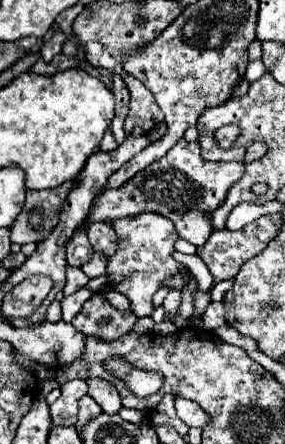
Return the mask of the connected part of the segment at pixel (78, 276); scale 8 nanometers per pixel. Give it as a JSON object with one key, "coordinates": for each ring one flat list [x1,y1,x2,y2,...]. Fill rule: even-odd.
{"coordinates":[[67,267,67,285,65,285,63,293,65,293,65,295,71,295,71,293,75,293,75,291,83,289,87,281,89,281,89,277,87,277,81,269]]}

